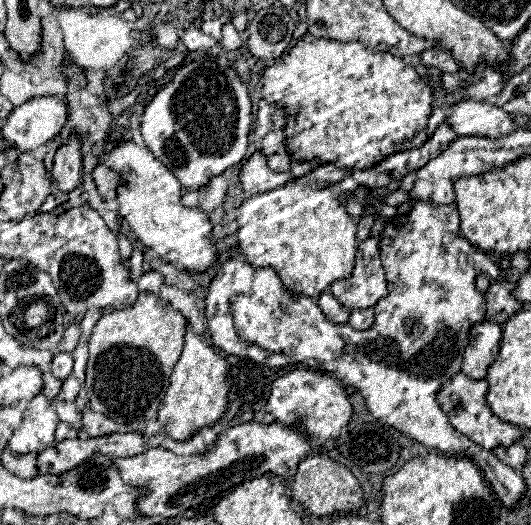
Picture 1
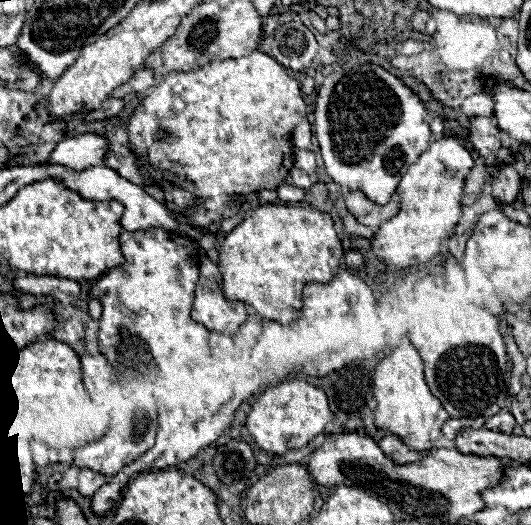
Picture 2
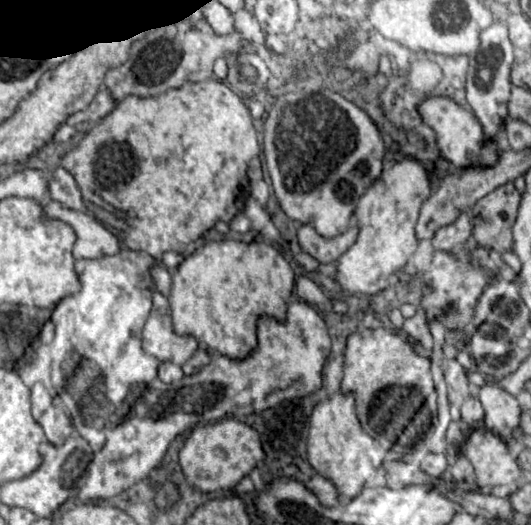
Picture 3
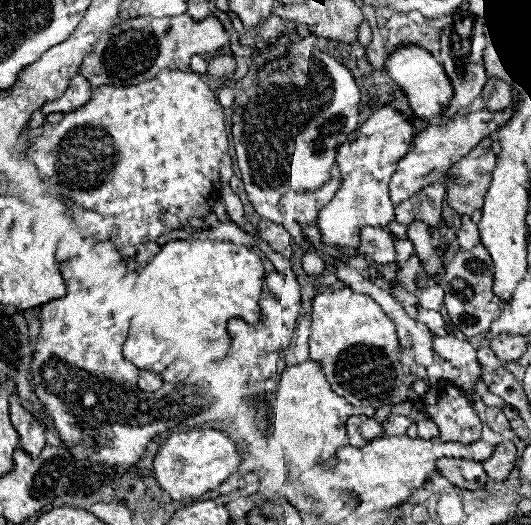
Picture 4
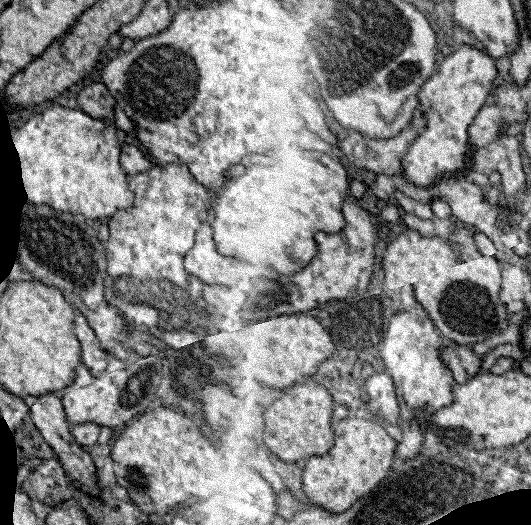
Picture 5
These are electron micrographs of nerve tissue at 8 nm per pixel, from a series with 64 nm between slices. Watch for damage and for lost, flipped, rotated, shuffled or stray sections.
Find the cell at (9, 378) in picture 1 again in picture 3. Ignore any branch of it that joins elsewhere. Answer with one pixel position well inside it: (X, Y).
(502, 412)

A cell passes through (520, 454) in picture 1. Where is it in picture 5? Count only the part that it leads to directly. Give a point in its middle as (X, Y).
(87, 435)

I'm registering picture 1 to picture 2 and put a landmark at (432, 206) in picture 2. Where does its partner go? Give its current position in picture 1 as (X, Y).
(140, 199)

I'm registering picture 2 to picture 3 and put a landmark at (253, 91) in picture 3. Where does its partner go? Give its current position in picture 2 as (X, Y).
(301, 61)

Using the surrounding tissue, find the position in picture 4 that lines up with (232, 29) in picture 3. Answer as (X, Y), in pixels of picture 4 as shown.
(205, 23)

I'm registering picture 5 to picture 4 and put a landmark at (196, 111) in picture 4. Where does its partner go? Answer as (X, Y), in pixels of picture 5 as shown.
(272, 35)

